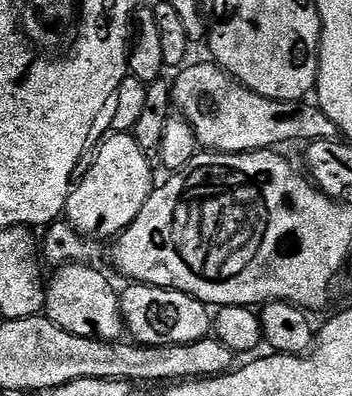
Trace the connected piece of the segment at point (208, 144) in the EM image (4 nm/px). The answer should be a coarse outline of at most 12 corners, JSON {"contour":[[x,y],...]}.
{"contour":[[219,65],[181,68],[172,105],[214,153],[335,141],[319,104],[266,99]]}

